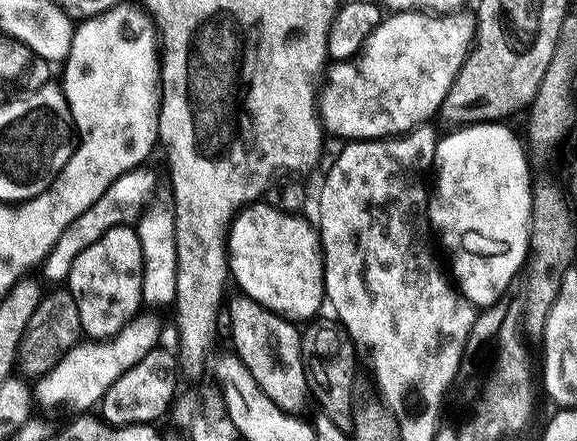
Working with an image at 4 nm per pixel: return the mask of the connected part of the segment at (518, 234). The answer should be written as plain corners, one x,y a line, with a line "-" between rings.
503,122
494,123
473,123
467,127
449,130
448,136
442,138
436,145
436,157
434,160
434,175
436,171
436,188
433,186
428,200
428,221
433,232
440,234
440,243
444,246
444,251
448,254
448,263
452,266
451,278
458,288
459,294
463,295
473,307
483,309
494,306
500,298
506,295
506,292
512,285
512,281
519,274
524,260
528,253
528,223
532,220
532,176
530,168
530,159
526,154
525,144
511,131
504,127

